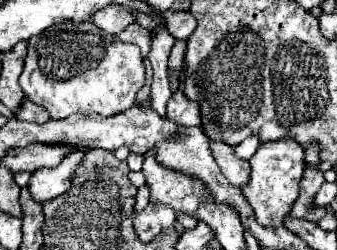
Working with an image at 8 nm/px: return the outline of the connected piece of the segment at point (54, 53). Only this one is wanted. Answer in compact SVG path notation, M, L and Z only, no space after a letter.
M80 22L80 24L56 24L52 28L46 28L40 36L32 36L28 40L28 56L26 66L20 76L20 86L32 102L44 106L52 120L66 118L72 112L80 114L100 114L100 116L112 116L118 112L128 110L134 106L136 92L144 86L144 64L138 46L128 42L110 42L110 34L106 32L94 32L92 22Z

